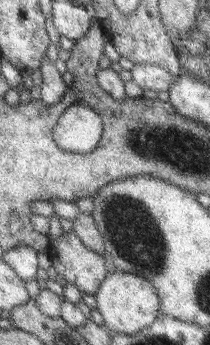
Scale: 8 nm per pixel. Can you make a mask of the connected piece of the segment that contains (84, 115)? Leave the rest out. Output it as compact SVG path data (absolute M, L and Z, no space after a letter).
M85 100L73 104L63 112L53 137L61 149L73 153L91 153L101 141L105 121Z

